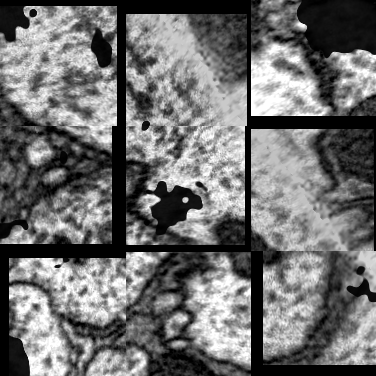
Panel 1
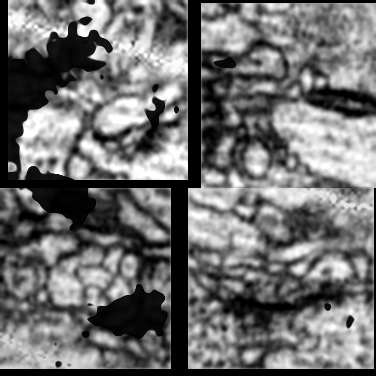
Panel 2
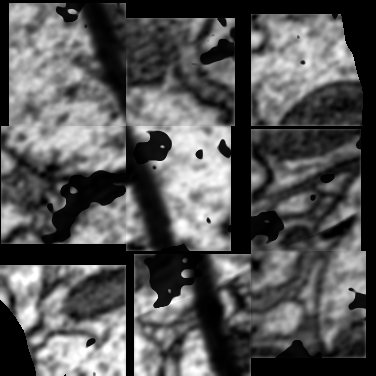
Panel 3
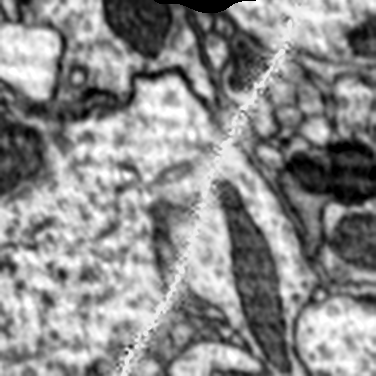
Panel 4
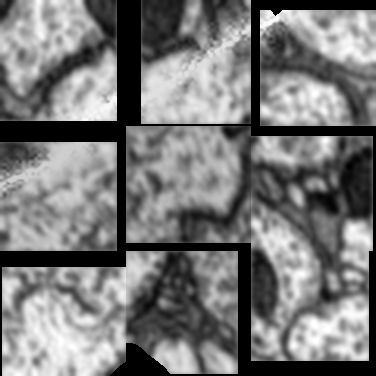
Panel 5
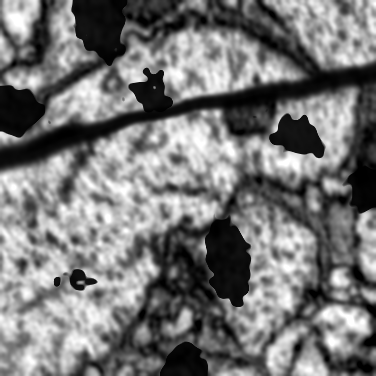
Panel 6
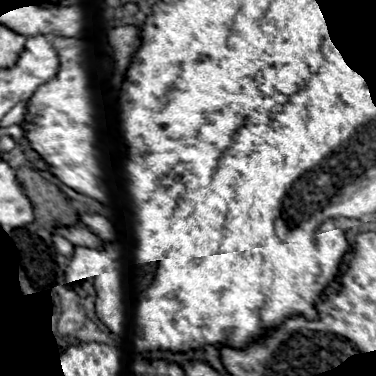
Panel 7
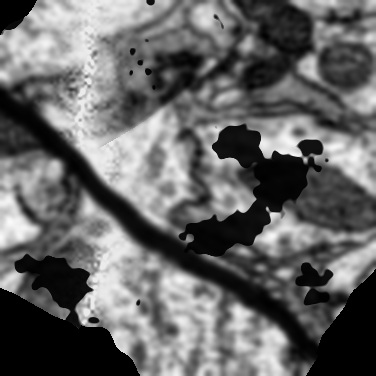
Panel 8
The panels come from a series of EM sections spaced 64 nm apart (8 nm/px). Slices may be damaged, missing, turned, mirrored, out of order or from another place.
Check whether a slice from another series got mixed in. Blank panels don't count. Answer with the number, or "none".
2

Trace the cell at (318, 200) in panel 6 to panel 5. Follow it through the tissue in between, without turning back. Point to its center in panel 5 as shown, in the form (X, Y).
(294, 191)

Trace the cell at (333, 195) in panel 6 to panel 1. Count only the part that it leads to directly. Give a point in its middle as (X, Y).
(172, 327)

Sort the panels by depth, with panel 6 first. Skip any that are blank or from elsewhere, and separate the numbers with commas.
6, 7, 1, 5, 3, 8, 4

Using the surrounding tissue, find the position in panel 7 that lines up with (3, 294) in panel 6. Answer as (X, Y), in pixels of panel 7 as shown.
(280, 27)

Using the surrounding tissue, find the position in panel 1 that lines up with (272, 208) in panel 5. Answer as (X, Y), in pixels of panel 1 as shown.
(168, 265)

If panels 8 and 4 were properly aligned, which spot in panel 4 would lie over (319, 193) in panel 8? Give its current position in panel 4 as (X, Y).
(258, 281)

